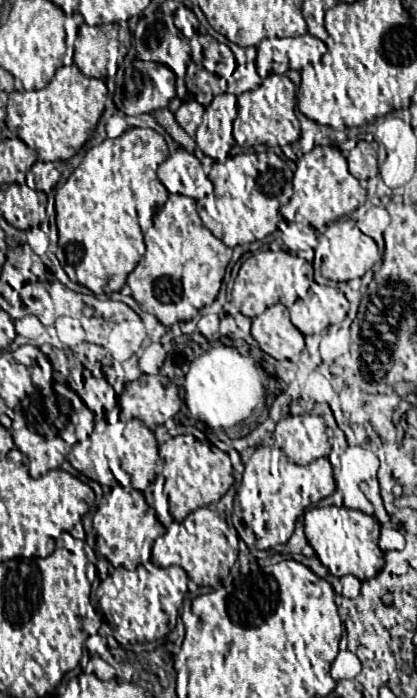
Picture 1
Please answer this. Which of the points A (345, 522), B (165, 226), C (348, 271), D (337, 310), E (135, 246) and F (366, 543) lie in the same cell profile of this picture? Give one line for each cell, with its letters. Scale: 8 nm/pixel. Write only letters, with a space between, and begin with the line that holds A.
A F
B
C
D
E

